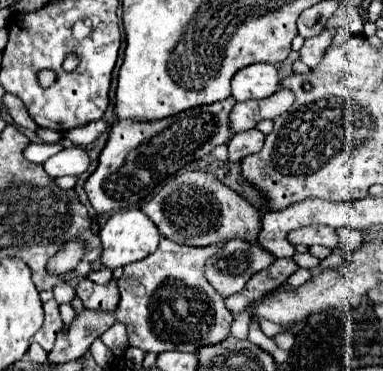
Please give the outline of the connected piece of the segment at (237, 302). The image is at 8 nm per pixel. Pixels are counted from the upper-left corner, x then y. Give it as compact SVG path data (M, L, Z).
M276 259L270 267L262 269L260 273L252 275L252 279L246 283L246 287L238 293L228 297L224 303L232 315L238 315L240 311L248 309L256 299L266 297L268 293L282 287L282 283L296 271L294 259Z

